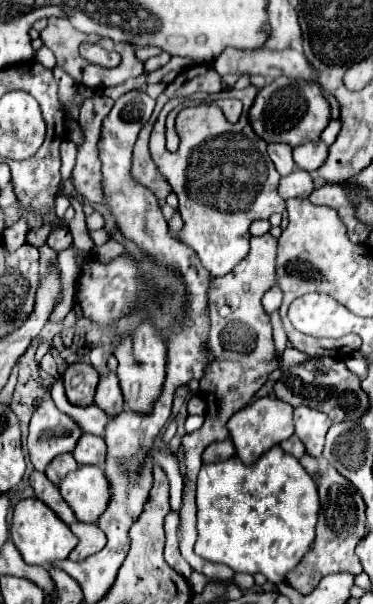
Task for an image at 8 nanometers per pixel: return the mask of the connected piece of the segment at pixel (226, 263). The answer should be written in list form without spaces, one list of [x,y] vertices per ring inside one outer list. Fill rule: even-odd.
[[[249,85],[241,93],[243,115],[233,125],[225,119],[215,103],[181,109],[175,119],[175,129],[181,139],[177,153],[165,149],[165,121],[157,121],[151,133],[151,155],[159,171],[167,177],[179,197],[179,213],[185,221],[179,239],[199,253],[211,277],[229,273],[249,251],[249,225],[255,219],[269,219],[273,213],[283,213],[285,201],[277,193],[279,173],[267,157],[267,143],[257,137],[247,121],[247,111],[253,105],[257,89]]]

